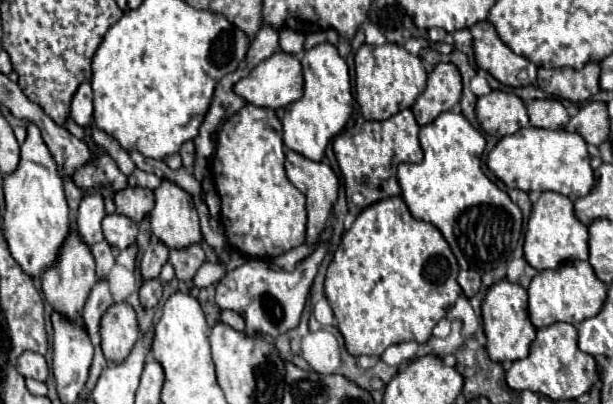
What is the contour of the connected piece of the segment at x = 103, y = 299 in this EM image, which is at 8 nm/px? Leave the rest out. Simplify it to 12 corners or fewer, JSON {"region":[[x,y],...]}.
{"region":[[99,280],[87,298],[83,326],[99,336],[101,318],[113,296],[109,284]]}

